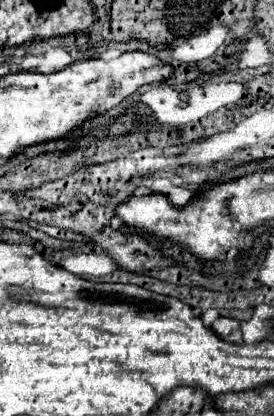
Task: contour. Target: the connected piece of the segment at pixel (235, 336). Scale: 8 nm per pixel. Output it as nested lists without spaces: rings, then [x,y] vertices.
[[[220,317],[212,323],[210,327],[222,341],[228,341],[228,343],[242,343],[242,331],[240,331],[240,323],[236,319],[226,319],[226,317]]]

